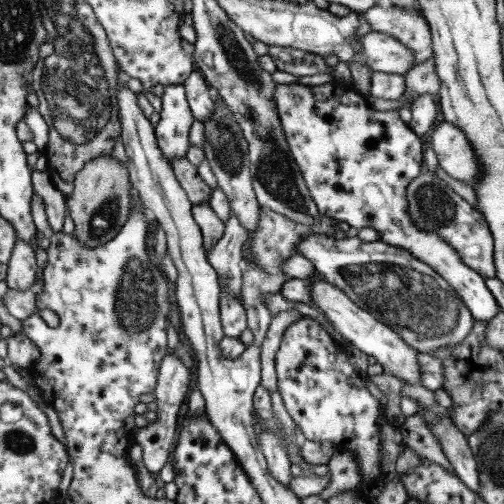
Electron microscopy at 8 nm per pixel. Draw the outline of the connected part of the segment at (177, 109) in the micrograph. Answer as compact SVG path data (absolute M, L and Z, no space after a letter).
M170 84L162 94L163 110L156 124L157 140L172 164L177 158L185 158L191 148L191 124L195 120L184 84Z

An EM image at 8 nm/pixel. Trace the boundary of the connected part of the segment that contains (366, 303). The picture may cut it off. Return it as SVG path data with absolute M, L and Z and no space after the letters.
M308 235L299 242L298 254L311 262L320 280L339 288L417 353L455 346L473 328L474 320L457 292L407 250L381 241L362 242L358 236L334 240L326 235Z

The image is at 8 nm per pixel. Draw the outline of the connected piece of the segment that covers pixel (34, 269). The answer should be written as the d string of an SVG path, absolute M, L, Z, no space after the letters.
M18 238L14 253L11 255L10 268L5 282L8 287L25 291L35 282L37 272L39 272L39 266L37 266L33 246Z

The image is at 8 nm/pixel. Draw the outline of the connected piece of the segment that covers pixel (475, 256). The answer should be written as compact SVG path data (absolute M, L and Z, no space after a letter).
M419 173L405 187L407 214L419 231L439 236L456 254L463 265L484 280L495 277L492 258L492 237L485 219L469 202L455 194L449 185L433 173Z

